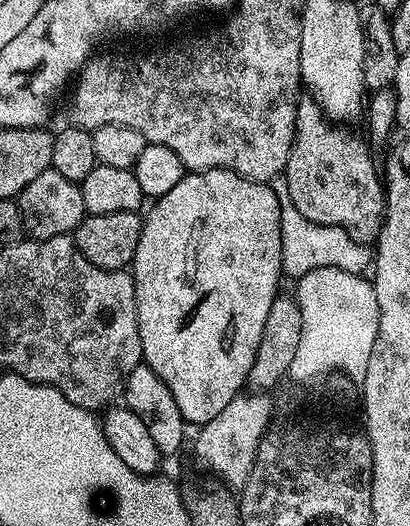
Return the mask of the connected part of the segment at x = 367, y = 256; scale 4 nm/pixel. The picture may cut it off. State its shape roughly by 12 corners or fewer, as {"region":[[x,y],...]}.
{"region":[[273,177],[282,227],[282,273],[318,267],[363,274],[371,244],[342,227],[314,223]]}

